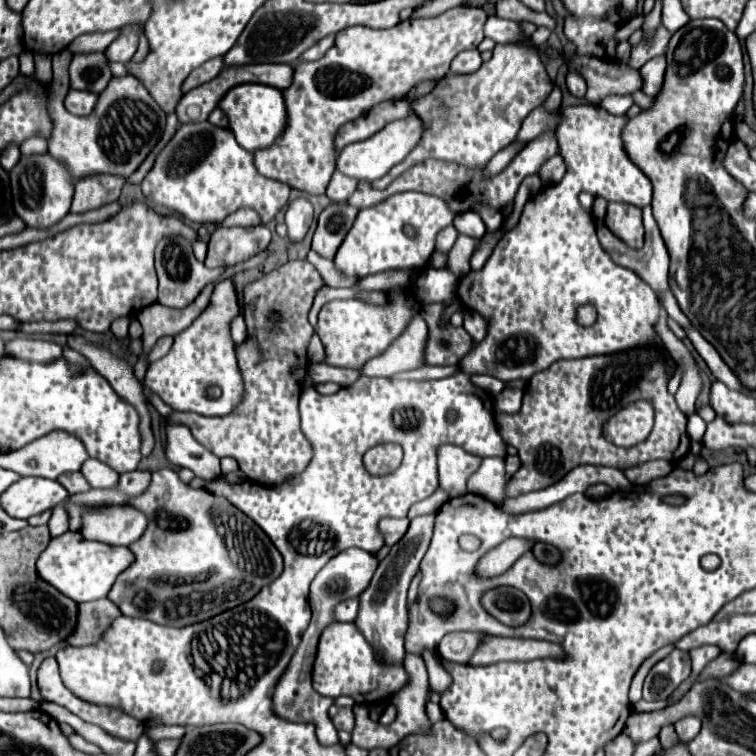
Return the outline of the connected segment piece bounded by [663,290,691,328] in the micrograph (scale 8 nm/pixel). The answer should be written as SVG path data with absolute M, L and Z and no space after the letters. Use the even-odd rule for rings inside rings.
M667 290L667 294L663 296L663 300L665 300L665 310L667 310L667 314L669 314L669 318L673 318L681 328L691 328L691 322L687 320L687 316L681 312L681 308L679 308L679 304L677 304L677 300L675 300L675 296Z

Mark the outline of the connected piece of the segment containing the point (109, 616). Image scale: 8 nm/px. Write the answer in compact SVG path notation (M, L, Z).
M109 598L79 604L79 624L75 634L67 642L71 646L95 644L97 640L103 638L105 630L119 614L121 614L119 608Z

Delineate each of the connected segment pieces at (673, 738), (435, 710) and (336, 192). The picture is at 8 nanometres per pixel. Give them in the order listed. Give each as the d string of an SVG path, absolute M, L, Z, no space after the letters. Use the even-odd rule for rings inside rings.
M673 724L664 726L660 730L659 740L664 749L670 748L677 743L678 737Z
M427 700L427 704L425 704L425 712L427 712L427 716L429 716L429 720L431 720L431 722L445 720L445 714L443 714L441 706L439 706L439 704L435 704L435 702L431 702L431 700Z
M335 172L325 194L331 198L331 202L343 204L343 202L347 202L351 198L355 188L357 188L357 180L355 178L349 178L349 176L343 176L341 172Z

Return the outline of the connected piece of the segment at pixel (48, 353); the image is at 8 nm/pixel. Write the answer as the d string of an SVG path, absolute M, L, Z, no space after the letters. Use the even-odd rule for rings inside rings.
M17 338L5 344L5 354L33 362L53 362L61 356L61 346L49 340Z

